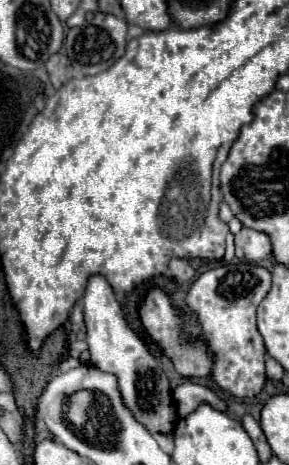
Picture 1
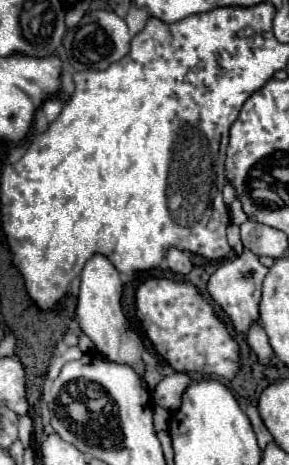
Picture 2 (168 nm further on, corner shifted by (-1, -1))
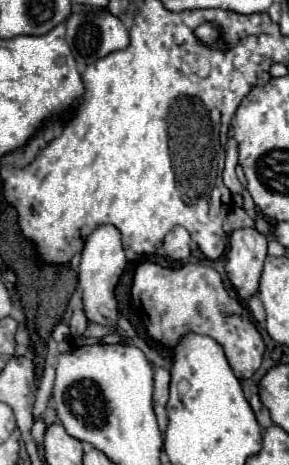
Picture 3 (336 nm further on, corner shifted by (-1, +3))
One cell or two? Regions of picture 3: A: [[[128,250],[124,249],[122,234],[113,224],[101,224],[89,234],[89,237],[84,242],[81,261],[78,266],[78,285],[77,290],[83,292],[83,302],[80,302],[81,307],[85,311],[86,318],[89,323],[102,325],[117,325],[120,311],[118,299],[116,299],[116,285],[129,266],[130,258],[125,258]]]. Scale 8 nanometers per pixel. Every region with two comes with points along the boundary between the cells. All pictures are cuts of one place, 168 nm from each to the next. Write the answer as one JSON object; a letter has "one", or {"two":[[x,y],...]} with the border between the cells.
{"A":"one"}

